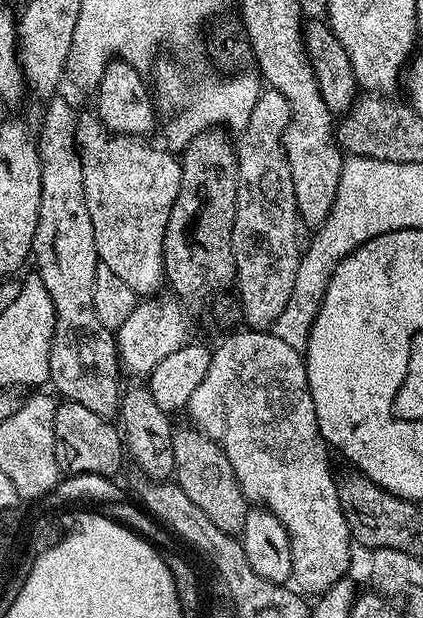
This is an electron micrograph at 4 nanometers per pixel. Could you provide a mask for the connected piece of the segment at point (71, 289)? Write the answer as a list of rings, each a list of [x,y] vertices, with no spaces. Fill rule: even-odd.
[[[56,97],[51,100],[52,103],[44,111],[44,120],[40,123],[40,131],[38,127],[38,138],[36,140],[36,148],[40,151],[40,168],[42,169],[42,201],[38,209],[38,225],[34,233],[34,241],[32,242],[32,255],[34,263],[36,259],[35,270],[40,276],[42,285],[46,285],[46,293],[50,293],[50,301],[54,301],[54,313],[56,314],[56,324],[54,325],[54,337],[50,345],[50,373],[48,374],[51,386],[56,386],[55,394],[63,397],[69,403],[77,403],[78,405],[86,405],[86,409],[94,409],[94,413],[105,417],[112,417],[120,410],[122,384],[120,385],[119,375],[122,375],[122,368],[116,353],[116,337],[114,332],[106,329],[106,325],[102,325],[102,321],[98,321],[98,313],[94,309],[94,277],[96,276],[96,246],[94,245],[94,225],[90,221],[90,209],[86,209],[86,193],[82,185],[82,161],[80,153],[76,150],[76,120],[77,112],[72,112],[72,107],[66,100]]]

